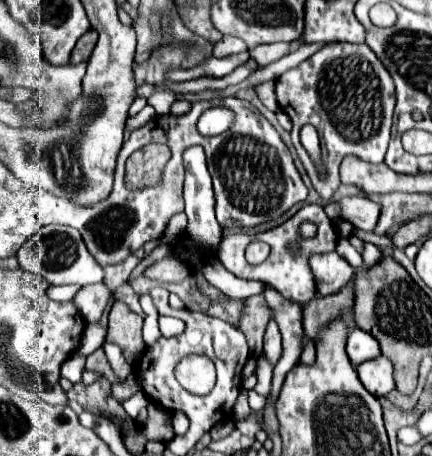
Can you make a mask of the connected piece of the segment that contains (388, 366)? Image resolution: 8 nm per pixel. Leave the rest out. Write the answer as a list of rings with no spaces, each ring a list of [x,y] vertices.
[[[377,356],[373,360],[367,360],[359,364],[357,368],[359,380],[363,386],[377,398],[389,394],[395,388],[395,378],[393,378],[393,364],[387,356]]]

